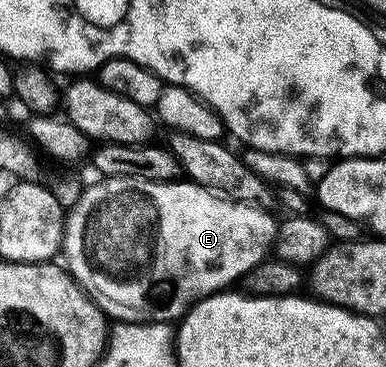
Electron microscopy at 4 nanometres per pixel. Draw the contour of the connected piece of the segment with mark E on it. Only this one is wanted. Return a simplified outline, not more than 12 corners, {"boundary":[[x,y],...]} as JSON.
{"boundary":[[102,178],[63,259],[110,320],[167,323],[270,258],[278,220]]}

